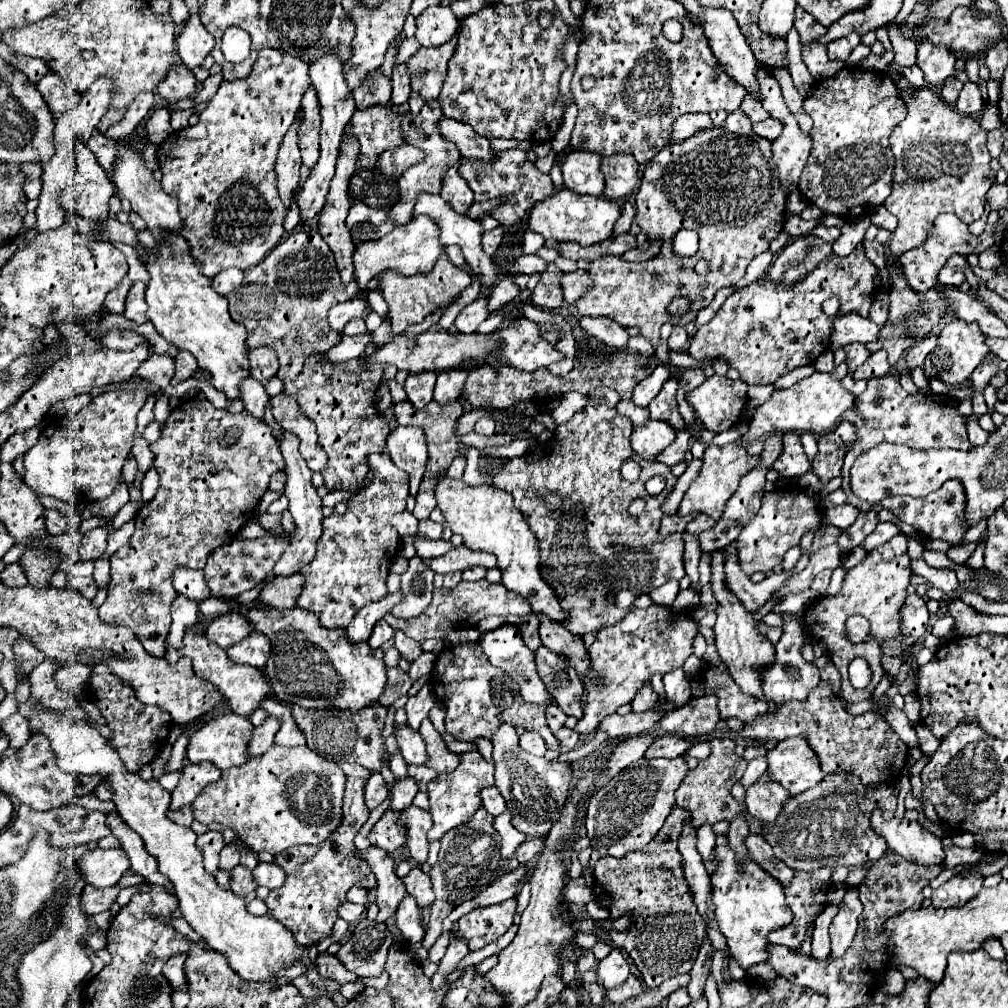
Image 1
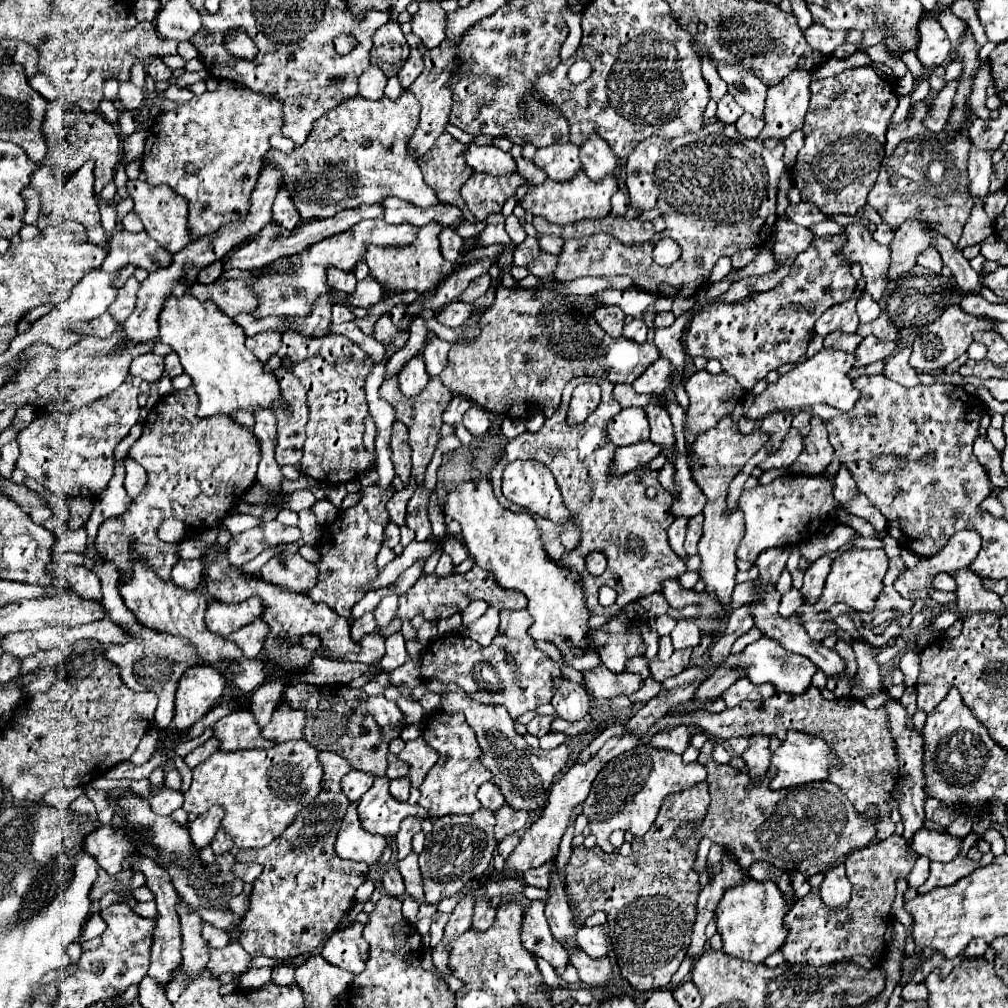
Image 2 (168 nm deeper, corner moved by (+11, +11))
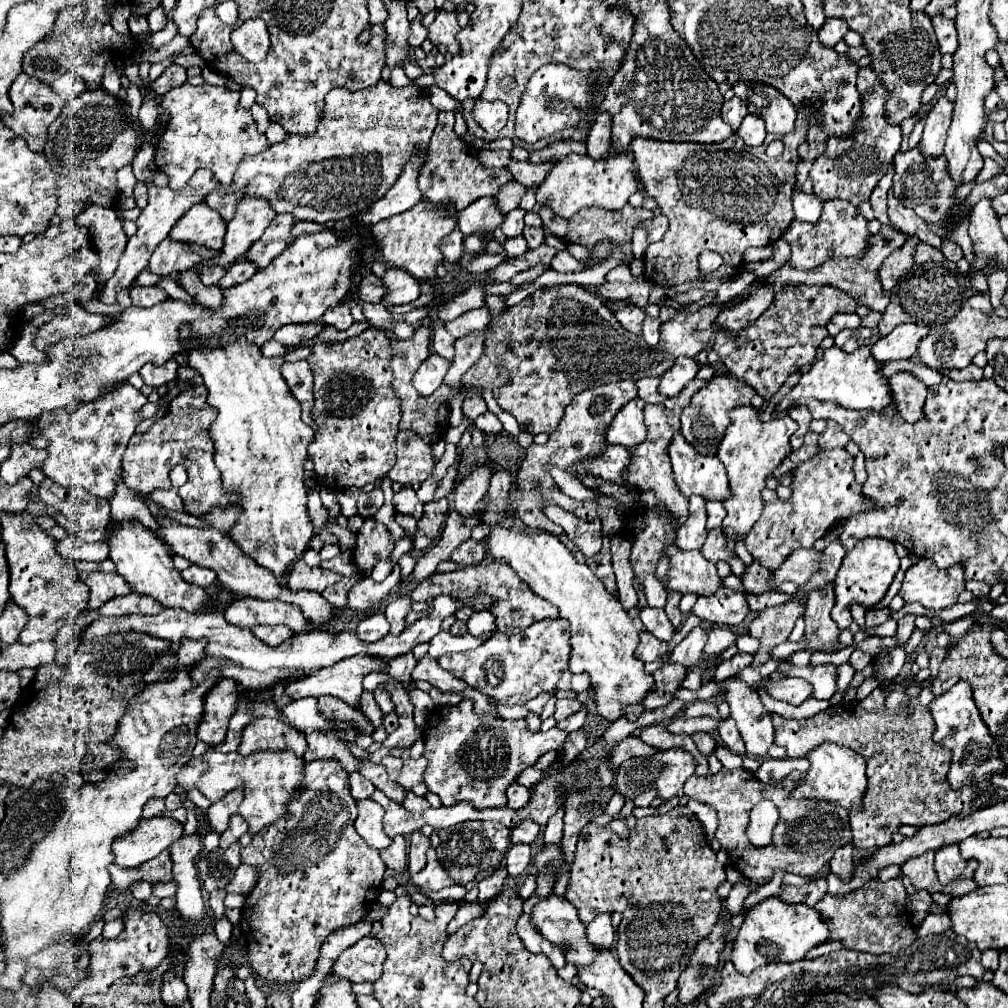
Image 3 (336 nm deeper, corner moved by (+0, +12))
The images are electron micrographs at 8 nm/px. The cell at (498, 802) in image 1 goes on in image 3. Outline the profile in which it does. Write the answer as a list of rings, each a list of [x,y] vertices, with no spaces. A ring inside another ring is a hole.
[[[511,784],[507,788],[507,806],[509,808],[523,808],[529,802],[529,788],[521,786],[521,784]]]

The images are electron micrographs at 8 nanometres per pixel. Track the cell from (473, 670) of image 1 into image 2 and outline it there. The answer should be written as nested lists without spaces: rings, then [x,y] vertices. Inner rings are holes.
[[[526,609],[522,611],[500,611],[500,627],[494,641],[488,647],[460,635],[440,635],[422,653],[420,673],[424,679],[440,677],[446,683],[458,683],[466,695],[474,701],[486,705],[504,705],[508,713],[516,719],[518,715],[546,703],[554,695],[554,679],[562,677],[560,663],[552,661],[544,651],[540,651],[534,639],[528,635],[534,619]],[[506,659],[512,659],[508,663]]]

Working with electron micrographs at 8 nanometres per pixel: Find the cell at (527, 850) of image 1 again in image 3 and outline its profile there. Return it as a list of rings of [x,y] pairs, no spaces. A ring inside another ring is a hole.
[[[513,844],[505,858],[505,866],[511,876],[519,876],[527,868],[529,862],[531,862],[531,846],[529,844],[517,844],[517,846]]]

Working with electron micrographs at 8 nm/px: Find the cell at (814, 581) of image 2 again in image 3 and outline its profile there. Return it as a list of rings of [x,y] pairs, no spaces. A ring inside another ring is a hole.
[[[825,584],[825,588],[809,592],[805,610],[805,636],[809,638],[809,644],[805,648],[819,650],[819,646],[825,642],[837,642],[839,628],[829,616],[835,602],[833,588],[835,584]]]

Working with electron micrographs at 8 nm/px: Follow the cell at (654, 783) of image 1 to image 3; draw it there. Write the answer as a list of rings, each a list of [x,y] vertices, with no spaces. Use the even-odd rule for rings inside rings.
[[[681,748],[657,750],[653,756],[647,756],[647,758],[625,760],[625,764],[621,764],[615,772],[615,790],[623,794],[625,800],[633,800],[633,796],[639,796],[645,790],[651,790],[651,786],[655,784],[657,796],[667,802],[677,796],[677,792],[685,786],[687,778],[693,776],[693,772],[695,772],[695,760],[689,752]]]

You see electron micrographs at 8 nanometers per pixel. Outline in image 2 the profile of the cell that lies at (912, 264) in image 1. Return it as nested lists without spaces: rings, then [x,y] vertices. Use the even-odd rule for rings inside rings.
[[[904,221],[894,233],[890,247],[890,269],[888,279],[898,279],[916,265],[918,253],[930,247],[930,233],[922,229],[922,221]]]

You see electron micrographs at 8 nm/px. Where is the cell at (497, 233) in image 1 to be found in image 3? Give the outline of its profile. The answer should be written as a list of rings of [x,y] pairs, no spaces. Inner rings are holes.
[[[515,208],[513,212],[505,214],[501,230],[503,230],[503,234],[507,238],[515,238],[515,236],[519,236],[523,232],[523,226],[525,226],[523,224],[523,216],[525,216],[525,210],[521,210],[521,208]]]

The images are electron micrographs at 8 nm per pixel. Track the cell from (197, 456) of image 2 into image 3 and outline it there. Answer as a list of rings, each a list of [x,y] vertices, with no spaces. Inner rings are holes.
[[[193,386],[187,392],[181,392],[169,402],[169,412],[157,420],[151,430],[137,438],[129,440],[123,456],[123,482],[133,490],[151,494],[151,482],[159,482],[157,488],[171,488],[169,472],[173,466],[181,464],[187,468],[187,482],[179,488],[183,508],[189,514],[205,516],[215,506],[225,506],[235,502],[235,492],[225,490],[221,484],[221,474],[213,462],[213,440],[205,430],[205,386]]]

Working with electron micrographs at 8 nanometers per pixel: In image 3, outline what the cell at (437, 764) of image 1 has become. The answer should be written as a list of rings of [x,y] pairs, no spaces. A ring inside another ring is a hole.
[[[419,756],[419,758],[405,758],[403,770],[401,770],[397,782],[399,782],[405,790],[413,790],[417,796],[425,796],[425,794],[427,794],[425,782],[423,782],[425,768],[427,768],[425,756]]]

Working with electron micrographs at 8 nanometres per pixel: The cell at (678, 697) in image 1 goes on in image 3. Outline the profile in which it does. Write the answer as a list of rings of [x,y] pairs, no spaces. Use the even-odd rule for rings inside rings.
[[[695,626],[695,628],[687,634],[687,638],[681,640],[681,642],[673,648],[673,652],[669,654],[667,662],[677,662],[677,664],[681,664],[681,666],[685,666],[685,668],[689,670],[689,668],[693,668],[693,666],[701,660],[701,656],[703,656],[703,646],[705,646],[705,644],[707,644],[707,634],[705,634],[705,630],[703,630],[701,626]]]

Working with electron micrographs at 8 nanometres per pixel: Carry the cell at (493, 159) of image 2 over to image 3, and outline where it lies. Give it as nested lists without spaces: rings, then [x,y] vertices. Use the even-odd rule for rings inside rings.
[[[511,158],[509,160],[509,164],[507,164],[507,170],[511,172],[511,176],[513,176],[513,180],[517,180],[517,182],[521,182],[521,184],[525,184],[525,186],[529,186],[529,184],[541,184],[545,178],[547,178],[547,174],[549,174],[549,170],[551,170],[551,162],[543,162],[543,164],[531,164],[531,162],[519,162],[519,160],[515,160],[515,158]]]

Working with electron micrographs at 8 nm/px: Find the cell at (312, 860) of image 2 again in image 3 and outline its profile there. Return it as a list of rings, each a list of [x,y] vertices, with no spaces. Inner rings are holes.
[[[313,760],[305,766],[305,780],[303,780],[303,790],[301,794],[289,802],[289,812],[287,816],[283,816],[281,820],[277,820],[273,826],[265,828],[261,834],[253,836],[251,844],[247,848],[241,848],[241,862],[245,864],[251,864],[259,870],[259,880],[257,880],[257,886],[253,888],[253,892],[247,896],[245,900],[245,906],[243,906],[243,916],[241,916],[241,934],[243,934],[243,940],[247,942],[247,948],[249,948],[249,966],[253,968],[253,972],[257,972],[261,978],[265,978],[267,982],[273,982],[273,984],[291,984],[291,982],[301,982],[305,978],[311,976],[313,972],[313,966],[319,958],[319,950],[321,950],[321,944],[323,940],[339,926],[347,926],[347,924],[355,924],[363,918],[367,918],[367,914],[371,912],[373,904],[377,902],[377,896],[379,896],[379,888],[381,888],[381,882],[383,882],[383,872],[385,872],[385,862],[381,860],[379,852],[369,848],[365,842],[361,842],[361,836],[355,832],[355,818],[357,818],[357,802],[353,800],[351,792],[349,792],[349,774],[341,768],[339,760]]]

